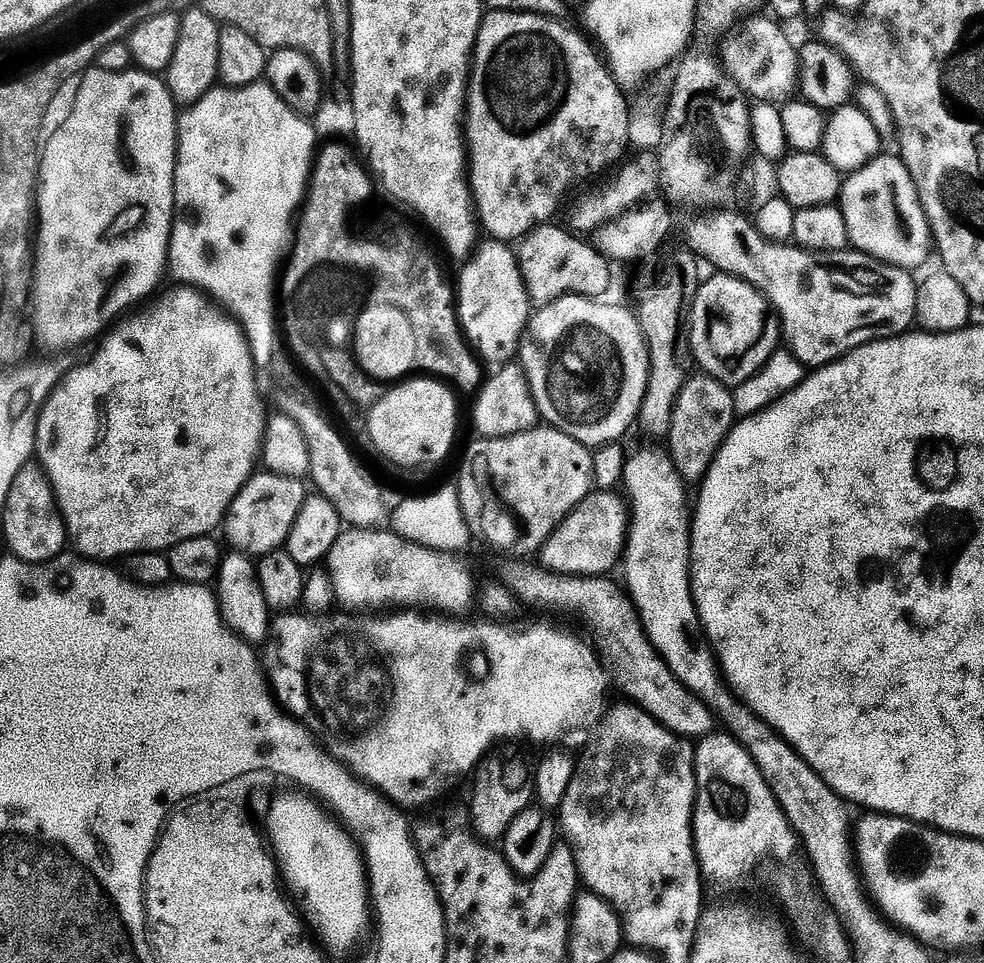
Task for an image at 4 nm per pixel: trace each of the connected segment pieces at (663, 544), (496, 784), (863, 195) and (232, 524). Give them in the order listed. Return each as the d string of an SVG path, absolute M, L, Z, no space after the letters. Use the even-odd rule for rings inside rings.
M640 448L633 456L631 453L624 461L622 479L630 505L630 523L622 557L623 583L650 642L658 650L668 648L668 644L697 644L706 639L700 615L696 613L696 601L692 598L689 489L671 455L660 448Z
M492 760L481 763L475 773L476 789L472 792L470 823L480 840L484 842L503 841L505 834L518 814L522 814L534 804L534 776L524 764L516 760Z
M881 154L865 168L851 173L841 183L838 207L845 218L851 247L857 252L873 256L883 264L917 270L927 262L928 251L933 251L932 230L920 205L918 190L899 155Z
M267 470L245 482L244 489L232 500L226 517L228 536L236 543L233 545L253 558L283 549L294 526L294 518L298 518L298 510L302 510L310 495L309 489L304 489L304 482L295 476L280 476L277 472Z

